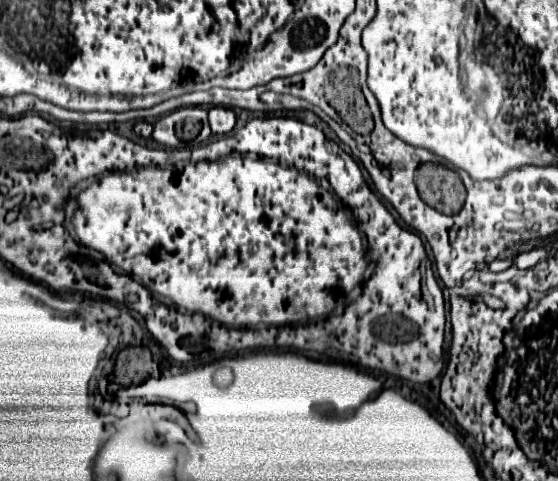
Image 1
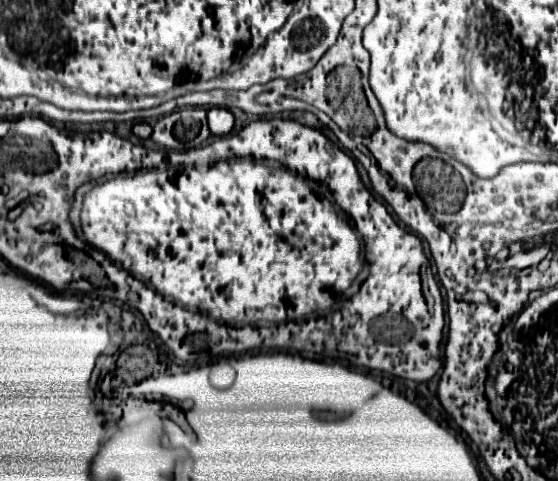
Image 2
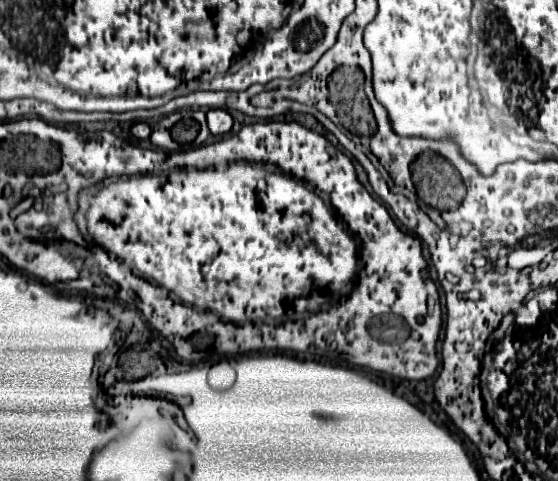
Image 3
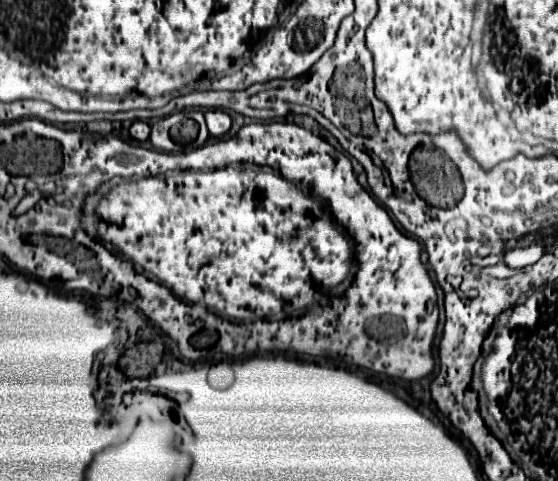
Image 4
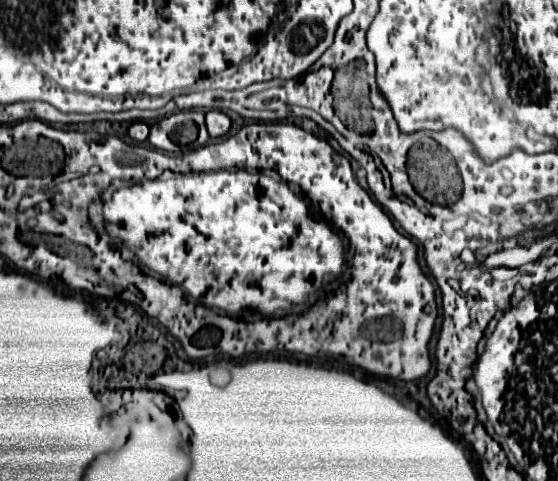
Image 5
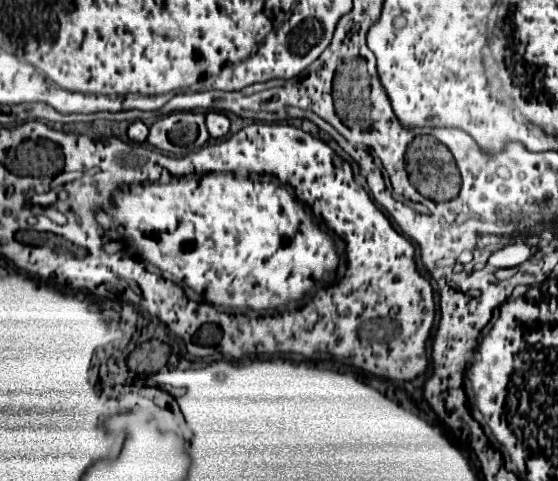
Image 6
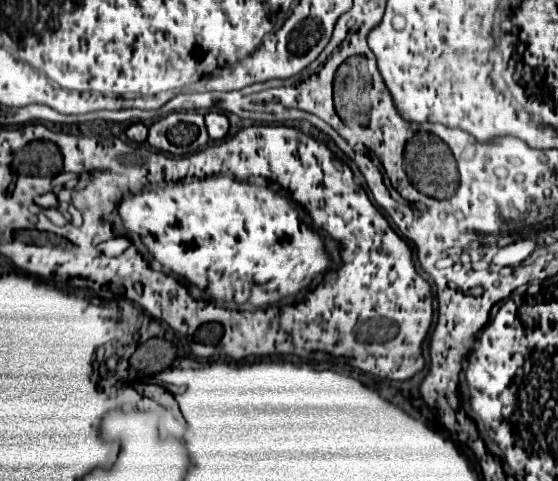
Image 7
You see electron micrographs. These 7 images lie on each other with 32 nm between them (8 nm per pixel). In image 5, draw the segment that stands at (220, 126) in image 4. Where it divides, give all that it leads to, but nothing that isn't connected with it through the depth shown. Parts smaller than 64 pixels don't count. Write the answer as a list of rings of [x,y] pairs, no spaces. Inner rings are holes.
[[[210,110],[210,112],[206,112],[206,126],[208,126],[210,136],[218,138],[218,136],[224,136],[230,130],[230,118],[224,112]]]

